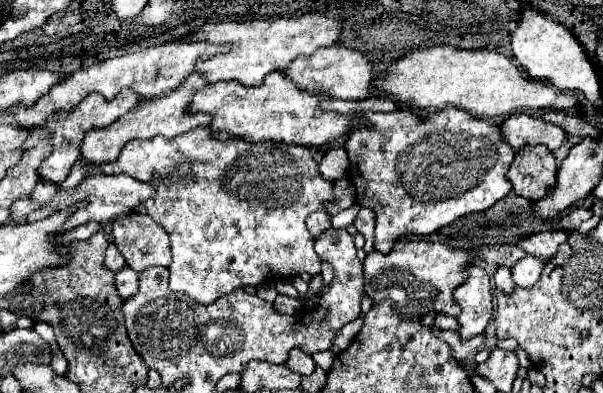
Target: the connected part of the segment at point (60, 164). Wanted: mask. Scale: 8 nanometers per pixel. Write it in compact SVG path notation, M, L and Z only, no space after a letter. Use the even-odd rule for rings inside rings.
M131 88L123 89L112 101L106 100L101 94L90 94L86 96L78 106L74 106L70 112L66 112L62 118L62 122L56 124L56 128L50 130L50 142L54 146L52 154L42 162L40 168L40 176L46 180L52 180L54 184L60 184L62 180L66 180L66 176L70 174L72 166L78 160L78 144L84 136L84 132L88 132L90 128L104 128L108 124L112 124L114 120L118 120L120 116L124 116L130 111L140 100L140 95Z

